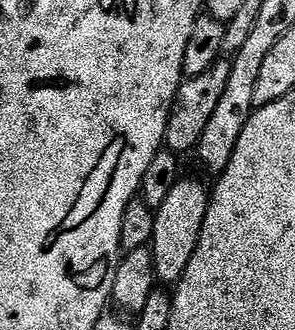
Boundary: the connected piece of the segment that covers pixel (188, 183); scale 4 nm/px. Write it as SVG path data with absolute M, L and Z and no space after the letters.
M179 177L176 188L168 192L164 204L154 216L154 276L159 283L177 282L184 276L184 268L192 261L192 252L196 252L196 244L200 240L200 232L204 224L204 216L208 216L211 191L202 182L194 178Z

